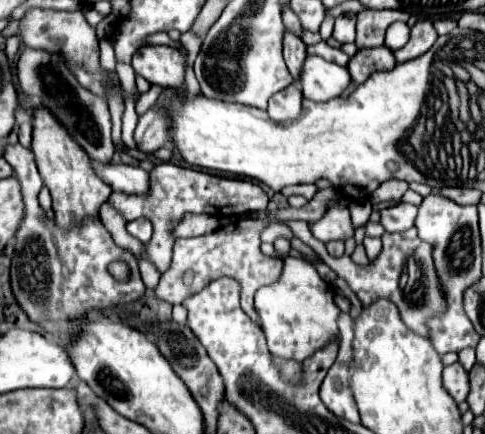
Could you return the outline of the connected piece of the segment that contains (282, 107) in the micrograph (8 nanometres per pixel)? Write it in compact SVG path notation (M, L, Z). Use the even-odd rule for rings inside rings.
M290 84L288 88L280 90L274 94L268 102L268 114L272 120L282 122L282 120L292 120L300 114L300 102L302 102L302 92L296 84Z

